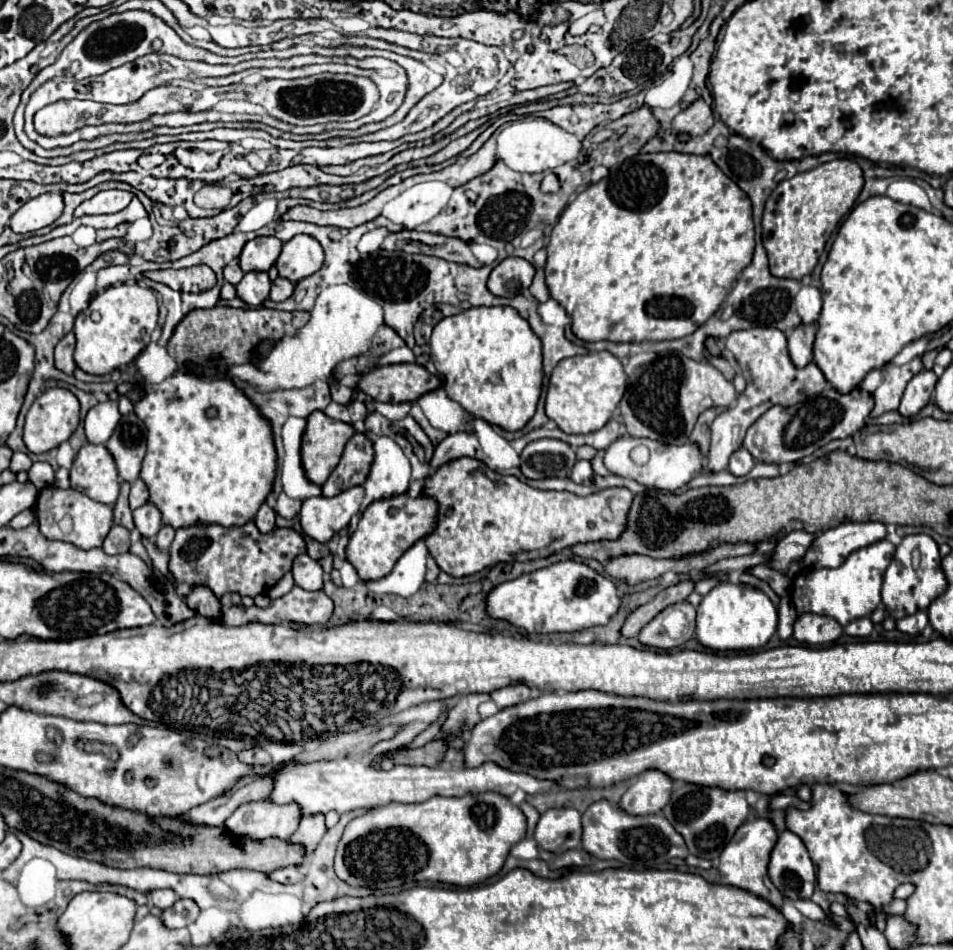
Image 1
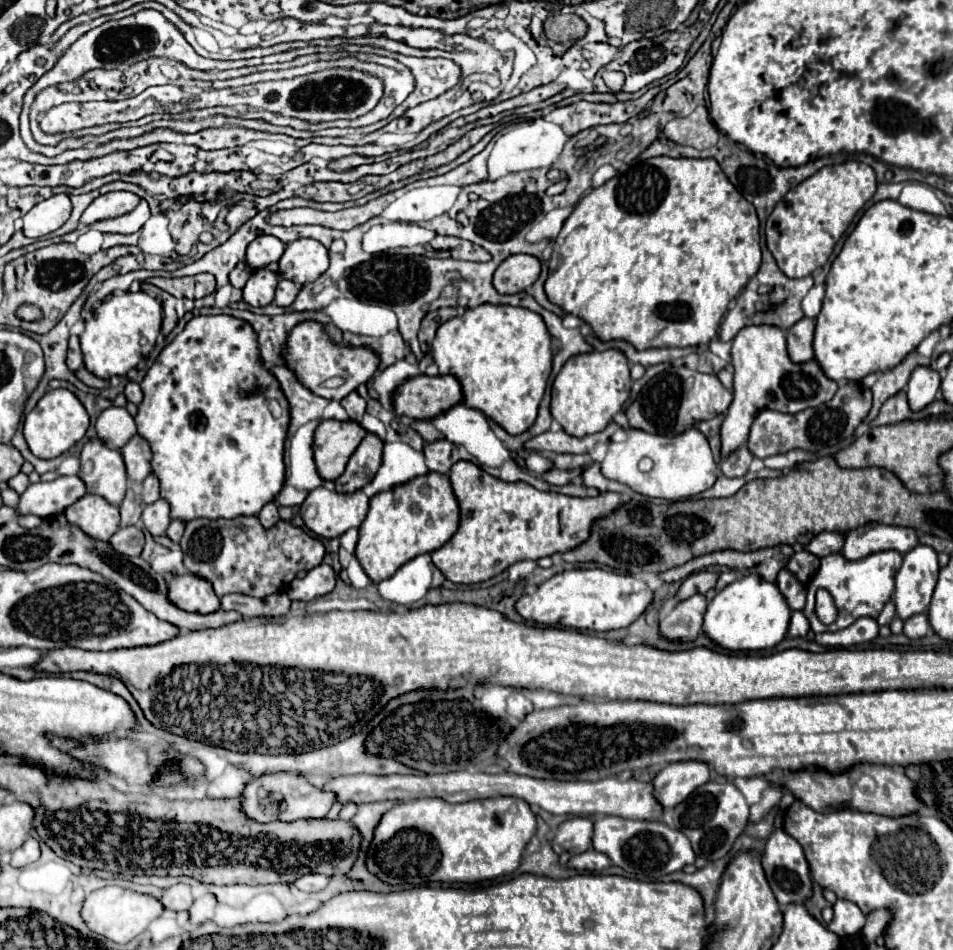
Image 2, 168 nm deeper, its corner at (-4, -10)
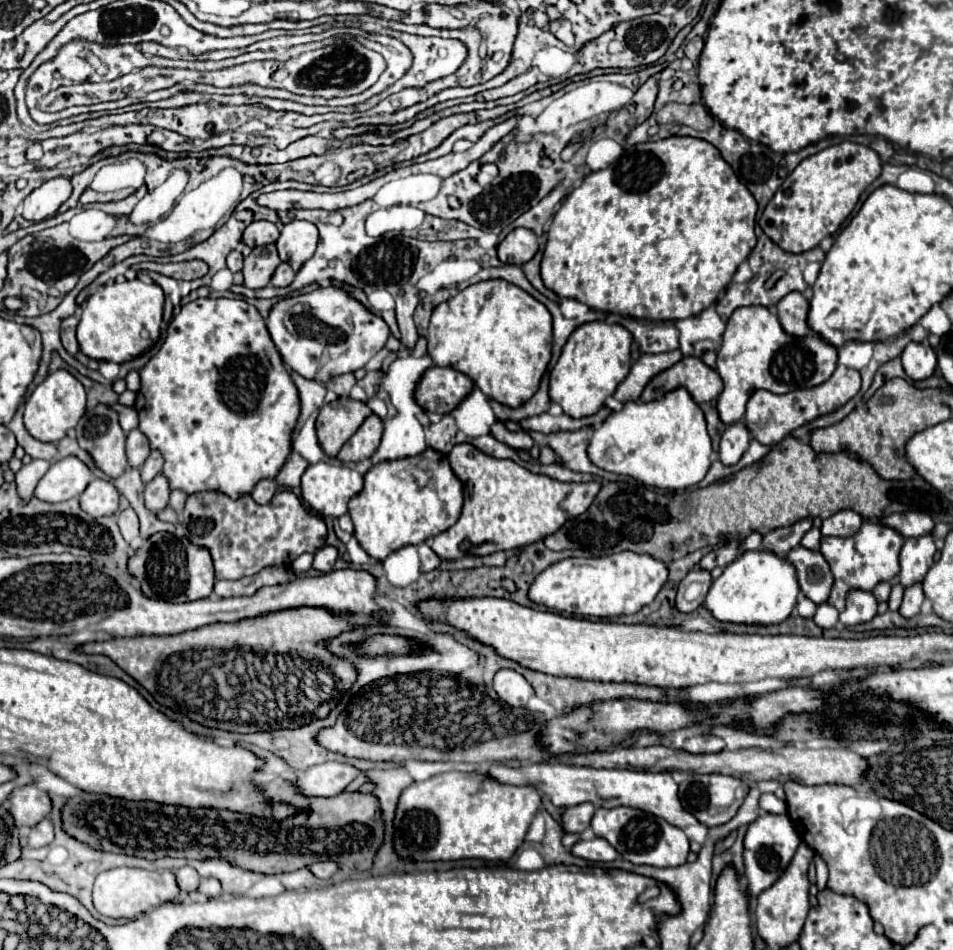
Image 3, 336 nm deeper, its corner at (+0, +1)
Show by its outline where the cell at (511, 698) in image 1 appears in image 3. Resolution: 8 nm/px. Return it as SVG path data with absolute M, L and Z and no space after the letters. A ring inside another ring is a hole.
M499 669L493 679L493 689L505 703L513 707L525 707L527 701L535 695L527 679L513 669Z

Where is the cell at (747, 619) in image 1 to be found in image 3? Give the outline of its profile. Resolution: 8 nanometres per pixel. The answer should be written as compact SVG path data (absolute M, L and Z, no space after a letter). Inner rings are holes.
M745 551L729 563L719 579L713 581L705 605L719 621L747 623L747 625L775 625L785 621L799 597L799 581L795 567L771 551Z

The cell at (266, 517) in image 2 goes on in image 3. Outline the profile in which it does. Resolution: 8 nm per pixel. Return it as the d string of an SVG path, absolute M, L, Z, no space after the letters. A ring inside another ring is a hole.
M261 479L255 487L253 487L253 491L251 491L251 497L257 501L257 503L269 503L271 501L271 497L275 495L275 491L277 491L277 483L273 481L273 479Z

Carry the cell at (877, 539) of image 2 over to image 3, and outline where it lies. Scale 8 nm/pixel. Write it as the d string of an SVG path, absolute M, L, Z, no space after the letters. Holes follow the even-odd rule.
M909 511L909 513L893 513L887 519L883 519L885 525L897 529L905 539L907 537L921 537L933 531L933 519L927 513Z

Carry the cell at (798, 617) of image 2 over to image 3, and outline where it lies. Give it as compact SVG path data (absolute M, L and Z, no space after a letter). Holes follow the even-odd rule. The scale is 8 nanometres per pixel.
M801 595L801 597L799 597L797 611L799 611L799 615L801 615L801 617L813 617L813 615L815 615L815 609L817 609L817 605L815 605L811 599L807 599L805 595Z

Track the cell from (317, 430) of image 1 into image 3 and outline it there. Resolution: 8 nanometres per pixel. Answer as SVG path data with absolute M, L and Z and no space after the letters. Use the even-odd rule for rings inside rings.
M339 397L321 407L317 417L317 437L323 451L335 457L341 445L361 427L361 423L371 415L371 409L363 401L353 401L349 397Z

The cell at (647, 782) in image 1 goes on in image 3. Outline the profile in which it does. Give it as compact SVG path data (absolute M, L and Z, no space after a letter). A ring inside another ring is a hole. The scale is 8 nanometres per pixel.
M695 735L683 743L683 749L689 753L719 753L725 749L725 741L715 735Z

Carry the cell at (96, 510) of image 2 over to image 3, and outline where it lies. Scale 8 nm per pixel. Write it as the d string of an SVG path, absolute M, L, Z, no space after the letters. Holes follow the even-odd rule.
M93 479L79 497L79 503L81 509L85 509L85 513L89 513L91 517L113 515L119 507L119 491L111 481Z

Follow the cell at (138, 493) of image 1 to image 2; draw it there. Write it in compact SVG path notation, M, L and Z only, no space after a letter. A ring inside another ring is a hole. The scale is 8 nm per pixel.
M149 474L145 480L143 480L143 492L141 492L141 498L145 504L153 504L159 500L159 480Z

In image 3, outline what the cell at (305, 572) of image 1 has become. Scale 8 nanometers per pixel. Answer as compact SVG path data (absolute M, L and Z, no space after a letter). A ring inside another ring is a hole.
M325 545L325 547L321 547L321 549L315 553L313 567L315 567L317 571L321 571L321 573L331 571L333 565L335 565L337 553L339 553L339 551L337 551L337 547L333 547L333 545Z

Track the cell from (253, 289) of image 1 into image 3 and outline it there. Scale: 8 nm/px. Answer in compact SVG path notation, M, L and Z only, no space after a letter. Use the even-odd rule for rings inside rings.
M267 245L267 251L269 251L267 257L263 257L261 251L263 251L263 247L255 247L249 253L249 257L245 259L243 275L245 275L245 287L249 287L249 289L267 287L271 281L271 275L275 273L277 265L281 263L275 245Z

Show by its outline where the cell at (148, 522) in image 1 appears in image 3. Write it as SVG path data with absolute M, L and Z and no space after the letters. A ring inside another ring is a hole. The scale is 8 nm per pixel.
M157 475L155 479L151 479L147 485L145 485L145 505L147 509L151 509L153 513L159 513L167 507L169 503L169 481L165 475Z

